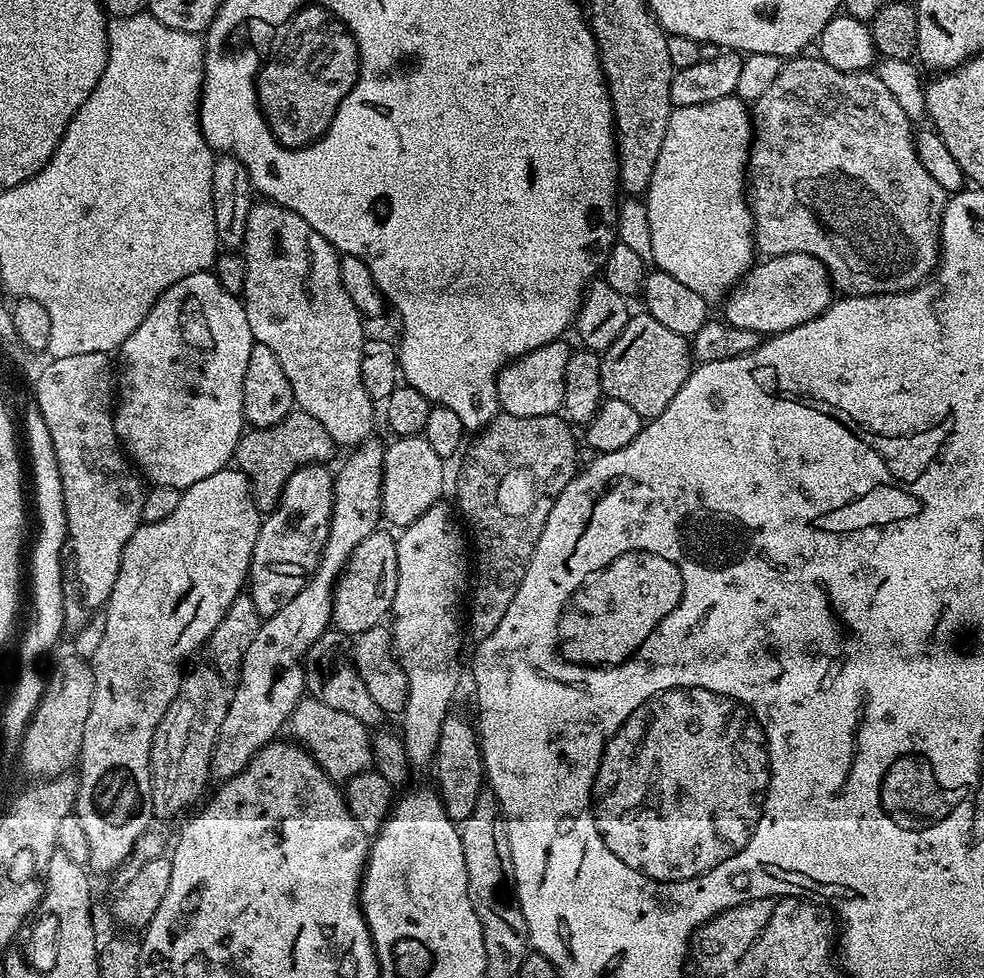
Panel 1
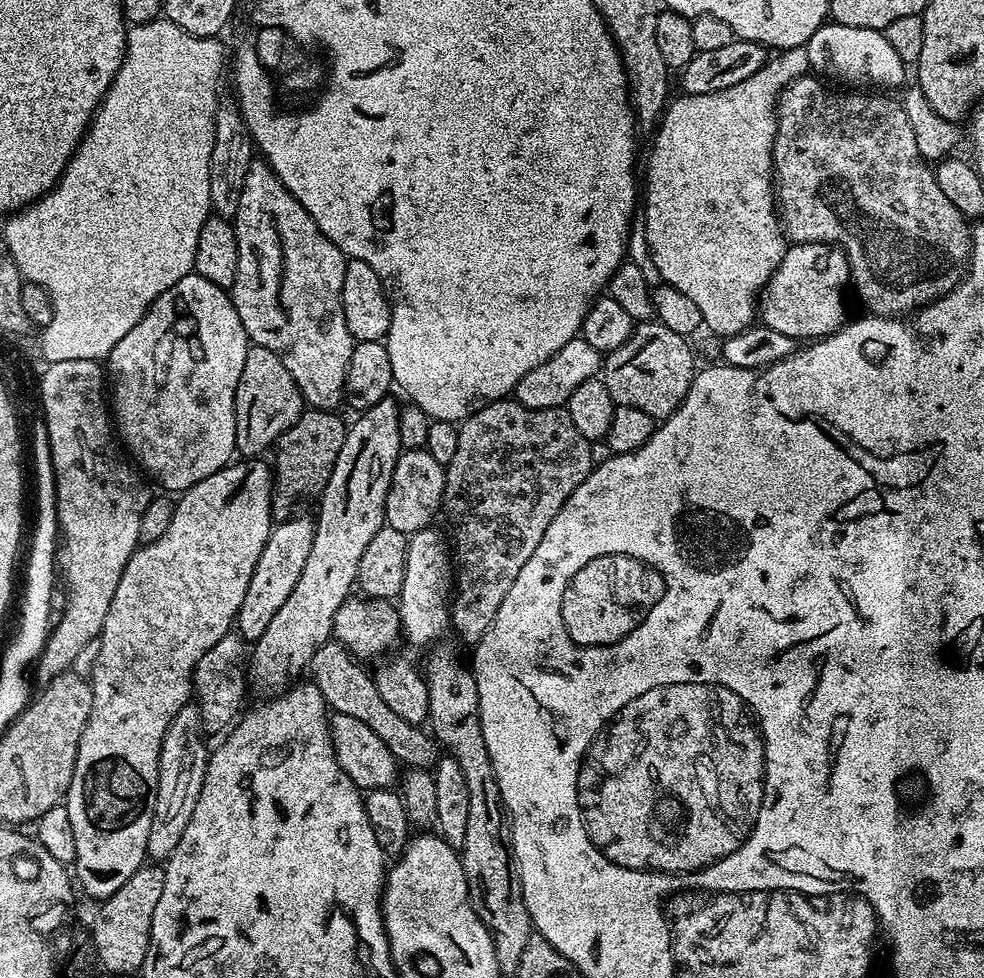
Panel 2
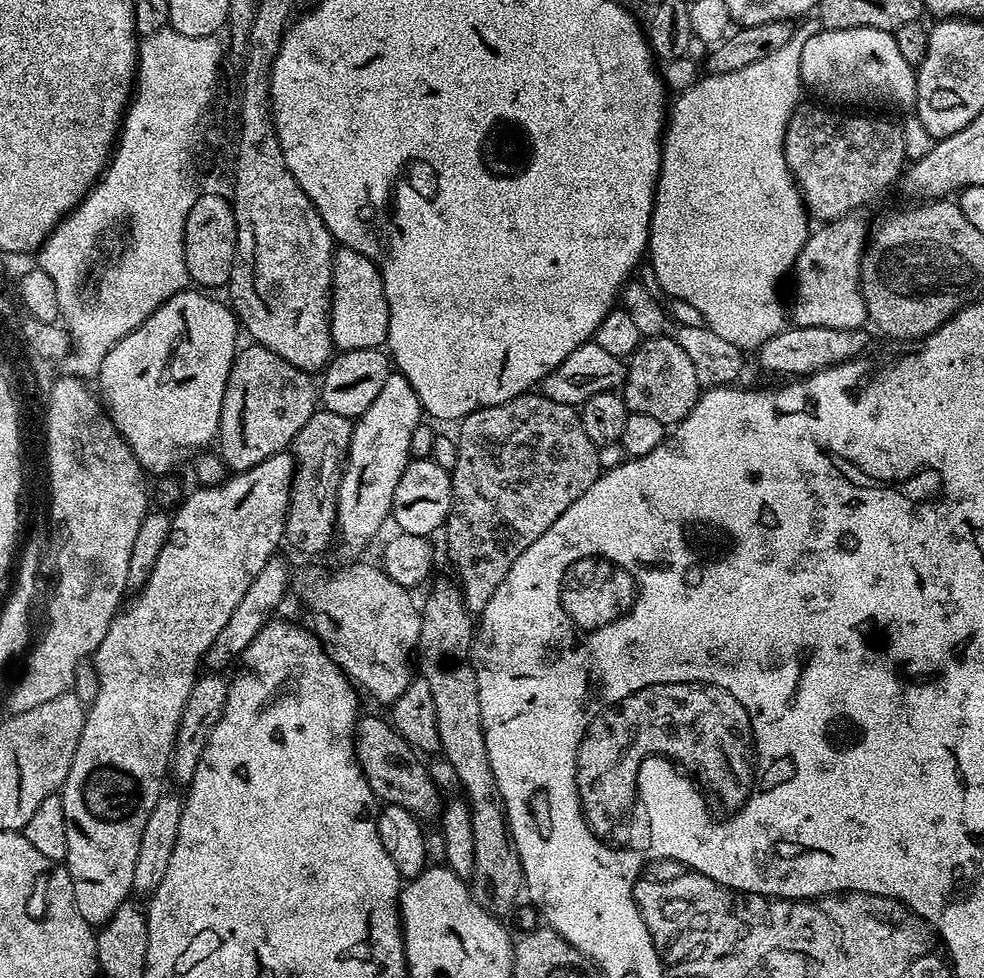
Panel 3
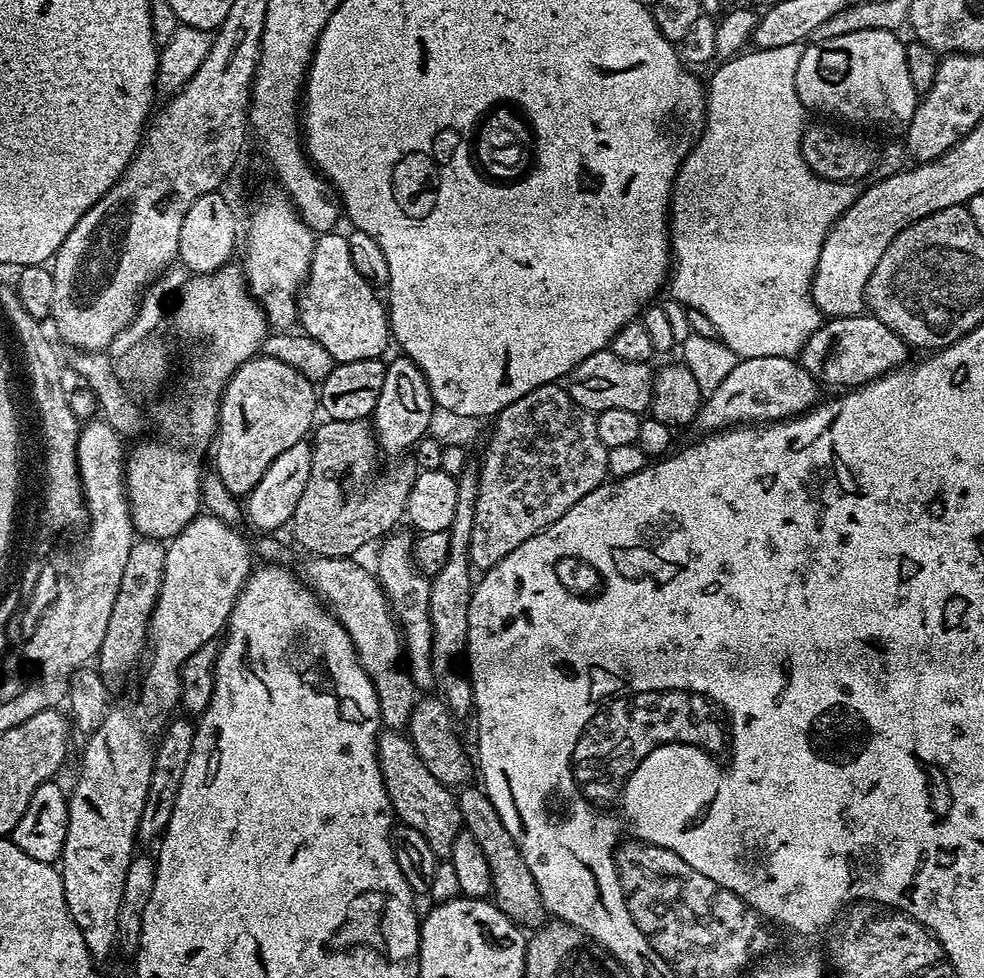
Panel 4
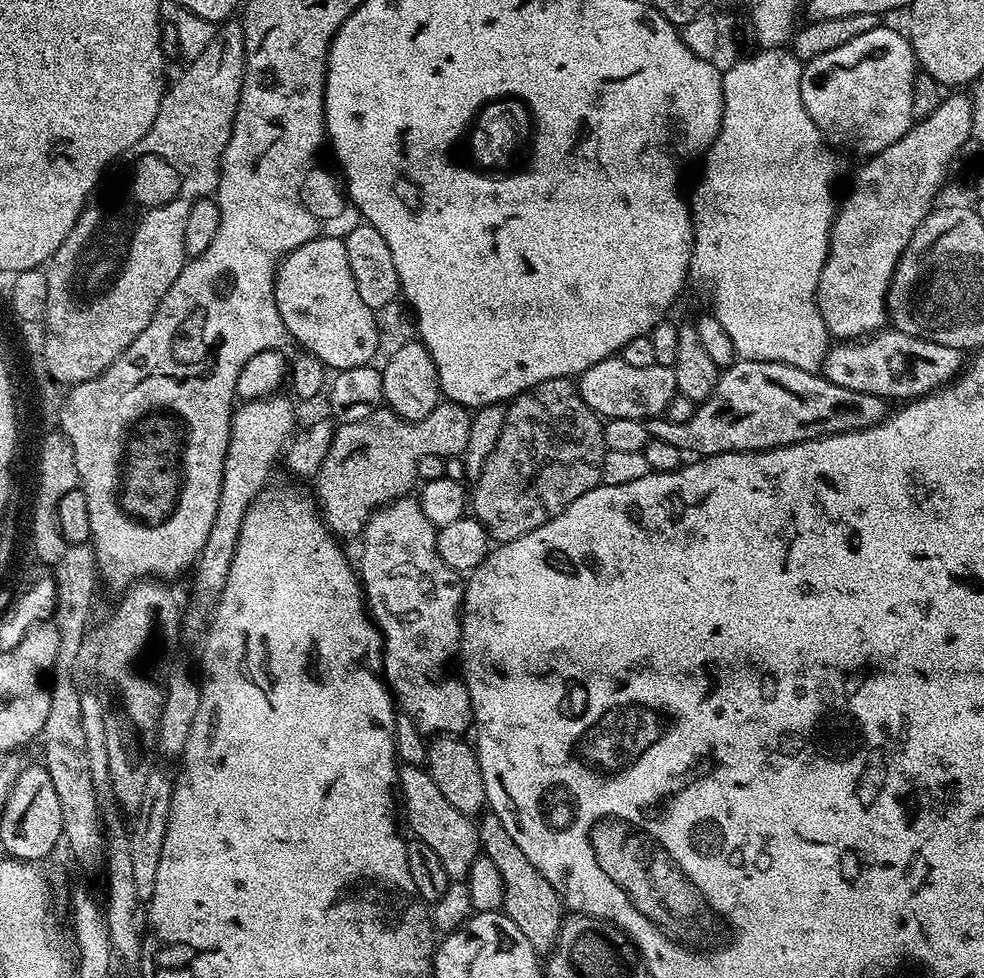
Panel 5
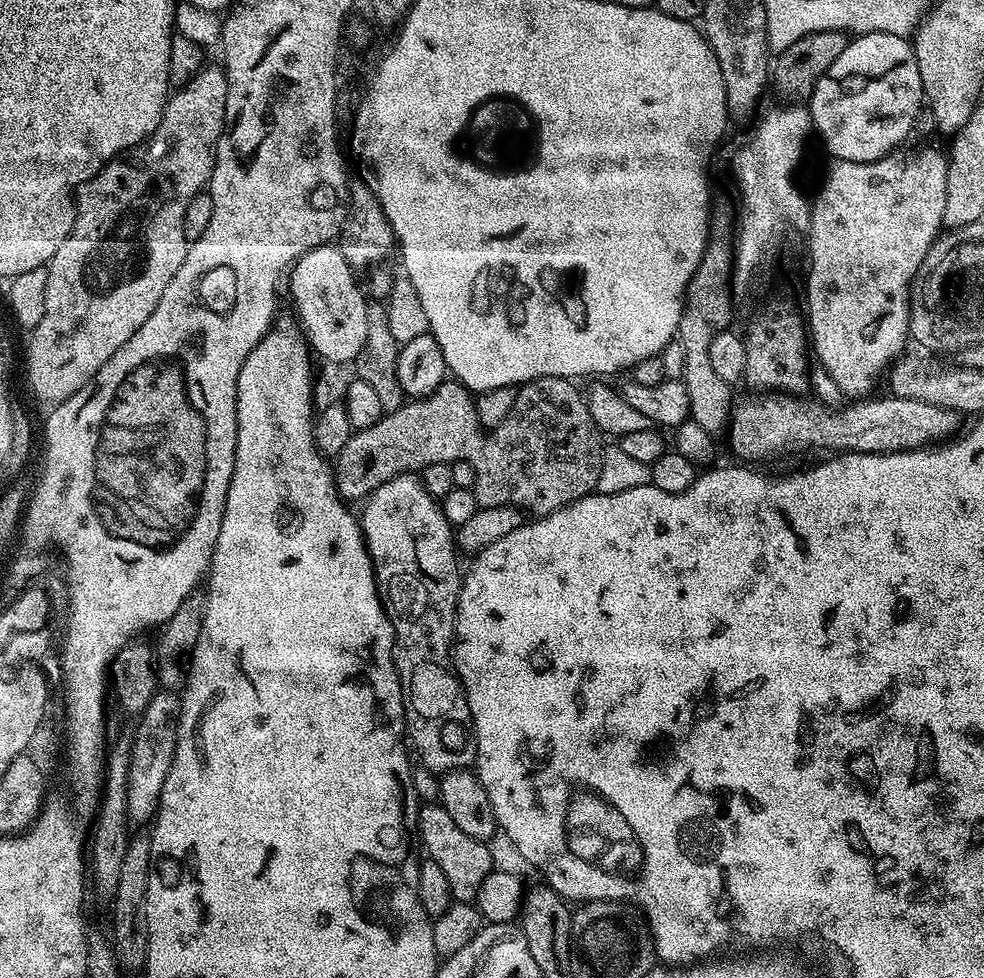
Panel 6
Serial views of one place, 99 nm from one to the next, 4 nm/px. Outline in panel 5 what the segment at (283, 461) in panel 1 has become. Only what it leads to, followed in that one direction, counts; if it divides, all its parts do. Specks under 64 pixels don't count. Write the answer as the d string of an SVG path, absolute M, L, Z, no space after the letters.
M442 402L421 420L403 420L391 408L381 406L378 410L374 410L374 414L370 414L358 422L340 424L333 431L330 450L314 477L314 483L316 483L314 499L324 518L324 525L337 538L359 537L363 533L368 519L377 508L383 508L392 500L398 500L413 491L411 488L412 484L414 485L416 463L418 458L422 458L422 454L438 454L445 458L461 455L466 446L469 430L469 409L451 402Z

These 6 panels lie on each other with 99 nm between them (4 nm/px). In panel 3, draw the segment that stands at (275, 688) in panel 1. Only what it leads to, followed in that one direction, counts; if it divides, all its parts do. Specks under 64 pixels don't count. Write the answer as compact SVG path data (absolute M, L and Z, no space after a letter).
M399 370L393 371L386 378L378 398L370 402L370 406L352 426L352 437L348 447L348 459L340 473L340 485L336 491L336 531L338 544L344 547L348 558L359 557L360 551L380 532L380 527L389 523L392 515L392 499L398 487L398 478L406 470L410 459L410 434L422 423L422 409L418 402L418 394L414 394L414 386L410 386Z

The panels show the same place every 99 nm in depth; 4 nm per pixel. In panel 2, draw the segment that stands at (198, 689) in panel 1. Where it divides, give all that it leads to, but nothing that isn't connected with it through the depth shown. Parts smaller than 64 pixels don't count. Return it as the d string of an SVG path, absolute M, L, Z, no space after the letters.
M187 704L171 720L159 750L158 790L154 804L154 817L147 834L147 857L154 862L167 861L172 856L190 817L205 780L205 768L210 755L201 726L199 709Z

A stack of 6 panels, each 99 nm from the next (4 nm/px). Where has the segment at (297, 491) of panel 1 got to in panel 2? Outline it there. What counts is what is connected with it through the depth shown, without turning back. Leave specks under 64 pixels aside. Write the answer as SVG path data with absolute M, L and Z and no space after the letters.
M289 515L288 519L279 521L273 527L266 546L262 546L262 558L258 558L254 574L250 574L250 586L246 586L246 598L242 598L242 606L234 625L235 631L246 642L255 642L262 638L266 626L270 626L274 614L278 614L278 609L286 603L286 598L290 598L290 590L294 590L302 569L306 567L306 557L310 555L316 529L309 517L307 520L304 516L296 515Z

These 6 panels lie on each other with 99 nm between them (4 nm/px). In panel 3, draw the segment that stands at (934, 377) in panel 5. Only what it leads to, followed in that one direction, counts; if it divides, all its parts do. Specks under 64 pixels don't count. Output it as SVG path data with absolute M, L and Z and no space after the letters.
M826 326L785 327L783 332L774 334L768 341L762 342L755 353L756 360L768 372L781 372L784 378L803 378L832 368L836 364L845 364L847 360L855 360L868 344L867 331L830 330Z

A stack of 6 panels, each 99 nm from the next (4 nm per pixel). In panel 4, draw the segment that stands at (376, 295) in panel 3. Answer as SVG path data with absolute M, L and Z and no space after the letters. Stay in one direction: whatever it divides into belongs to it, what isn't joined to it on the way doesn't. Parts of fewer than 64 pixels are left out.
M333 230L317 235L308 278L298 297L298 324L303 335L318 342L336 364L379 360L385 355L383 352L387 350L388 344L390 345L388 309L385 301L376 297L377 289L355 269L352 248L348 245L347 238L338 233L339 231Z

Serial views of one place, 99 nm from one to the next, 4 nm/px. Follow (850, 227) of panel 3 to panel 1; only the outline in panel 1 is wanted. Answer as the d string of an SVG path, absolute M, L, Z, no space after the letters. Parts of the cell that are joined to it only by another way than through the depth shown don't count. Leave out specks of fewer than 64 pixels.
M782 254L753 263L742 282L724 296L723 319L742 330L779 334L818 318L832 305L834 289L823 262L810 254Z

